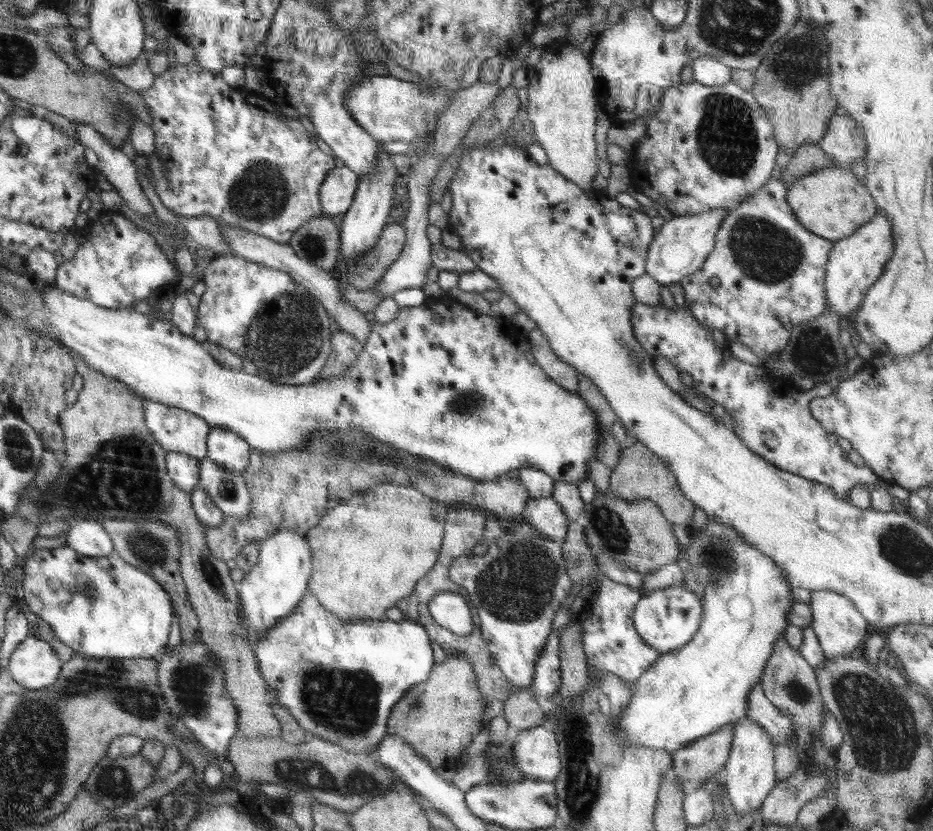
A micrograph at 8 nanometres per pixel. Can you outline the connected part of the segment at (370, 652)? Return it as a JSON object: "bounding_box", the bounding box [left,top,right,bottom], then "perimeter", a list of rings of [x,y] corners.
{"bounding_box":[253,593,435,754],"perimeter":[[[310,593],[306,598],[301,599],[298,606],[292,610],[292,614],[284,616],[282,620],[278,620],[276,626],[270,628],[266,634],[260,634],[258,646],[256,646],[256,650],[253,652],[258,661],[258,670],[262,678],[264,678],[266,686],[270,685],[272,695],[278,699],[278,703],[280,703],[285,710],[288,710],[289,714],[292,714],[292,717],[299,723],[299,726],[308,733],[309,737],[318,736],[319,738],[324,738],[356,754],[370,754],[373,753],[373,748],[375,748],[387,734],[387,719],[395,704],[406,694],[406,690],[411,689],[415,684],[420,684],[428,680],[431,669],[435,664],[430,640],[431,638],[428,636],[426,629],[421,624],[418,624],[416,621],[410,621],[408,618],[404,618],[402,621],[393,621],[384,618],[382,620],[365,619],[356,620],[354,622],[340,622],[332,612],[328,612]]]}

